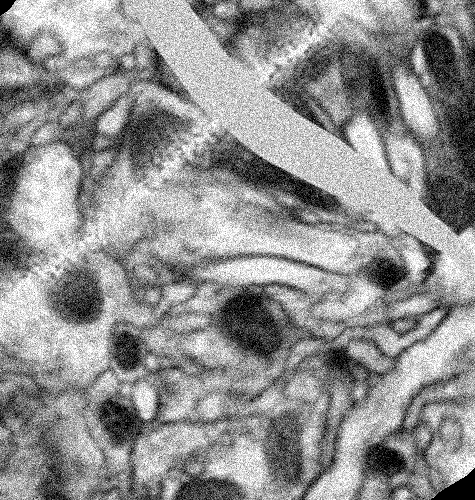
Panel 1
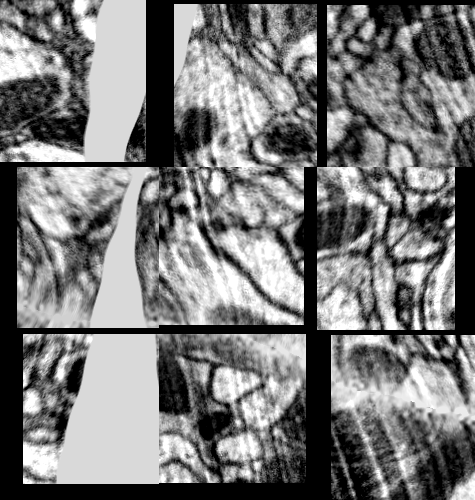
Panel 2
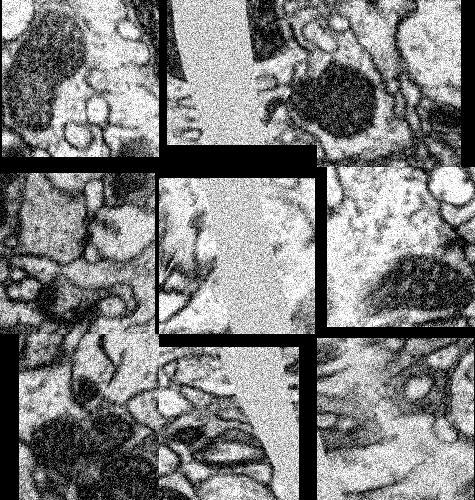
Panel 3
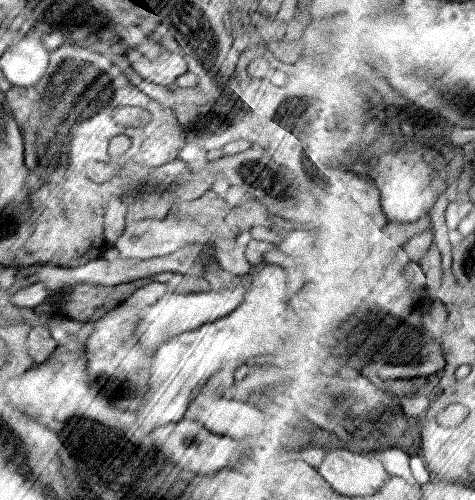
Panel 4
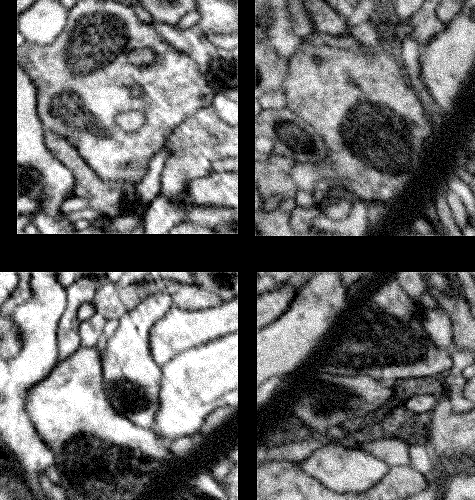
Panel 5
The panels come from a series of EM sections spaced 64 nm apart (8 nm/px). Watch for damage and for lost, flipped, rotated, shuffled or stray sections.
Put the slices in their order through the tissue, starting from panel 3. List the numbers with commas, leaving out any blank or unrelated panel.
3, 4, 5, 1, 2

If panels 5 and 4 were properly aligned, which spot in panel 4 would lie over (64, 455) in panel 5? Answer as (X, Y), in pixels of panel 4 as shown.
(70, 435)

